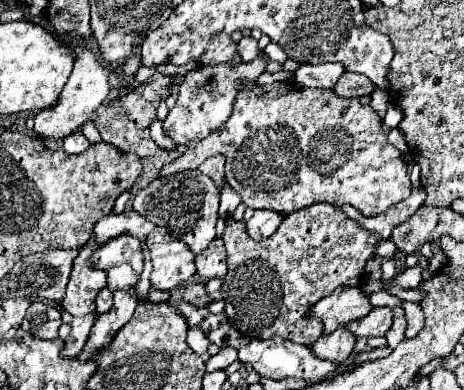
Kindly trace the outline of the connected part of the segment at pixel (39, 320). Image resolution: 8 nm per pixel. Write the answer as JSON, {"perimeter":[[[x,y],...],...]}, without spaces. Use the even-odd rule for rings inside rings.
{"perimeter":[[[32,302],[26,310],[22,328],[38,338],[58,338],[60,324],[62,324],[62,318],[60,318],[60,310],[56,306]]]}

